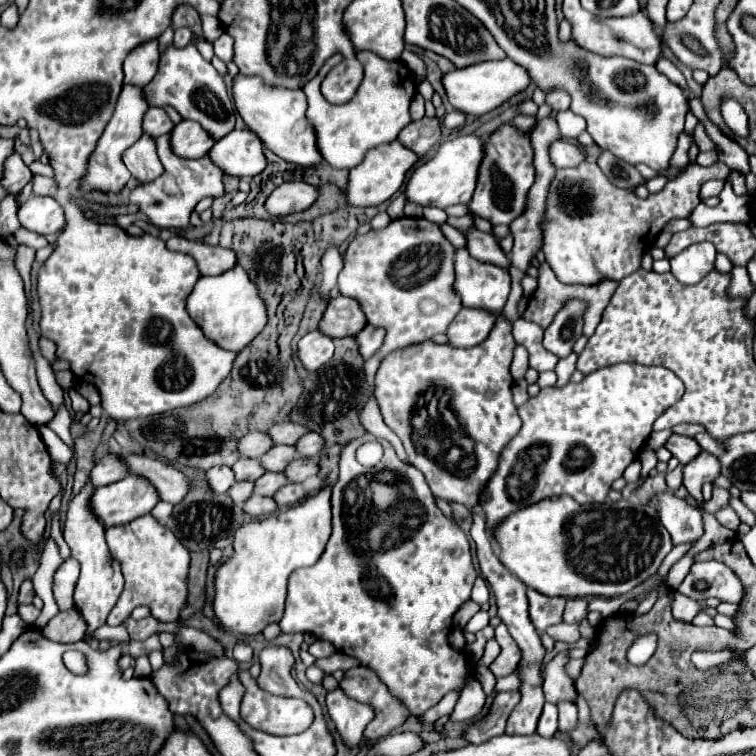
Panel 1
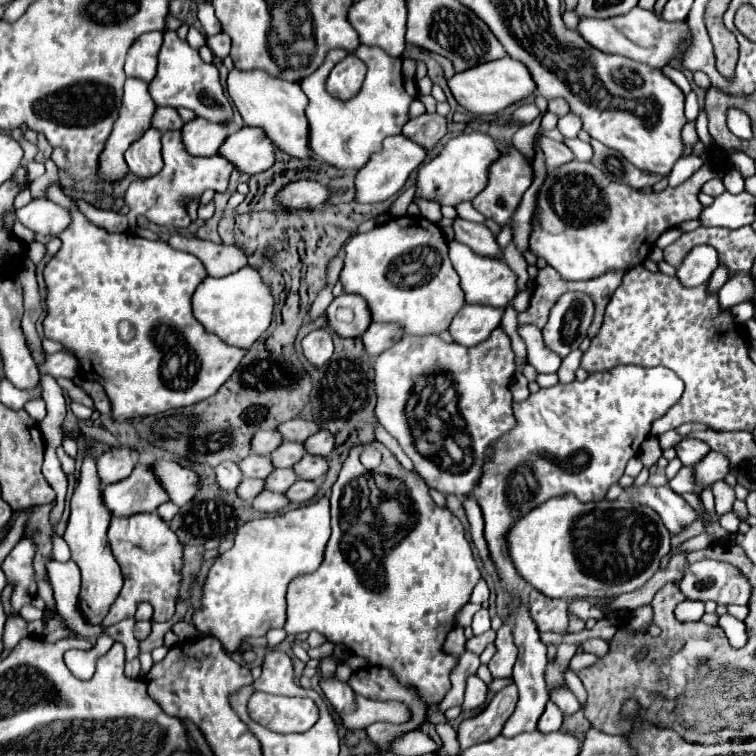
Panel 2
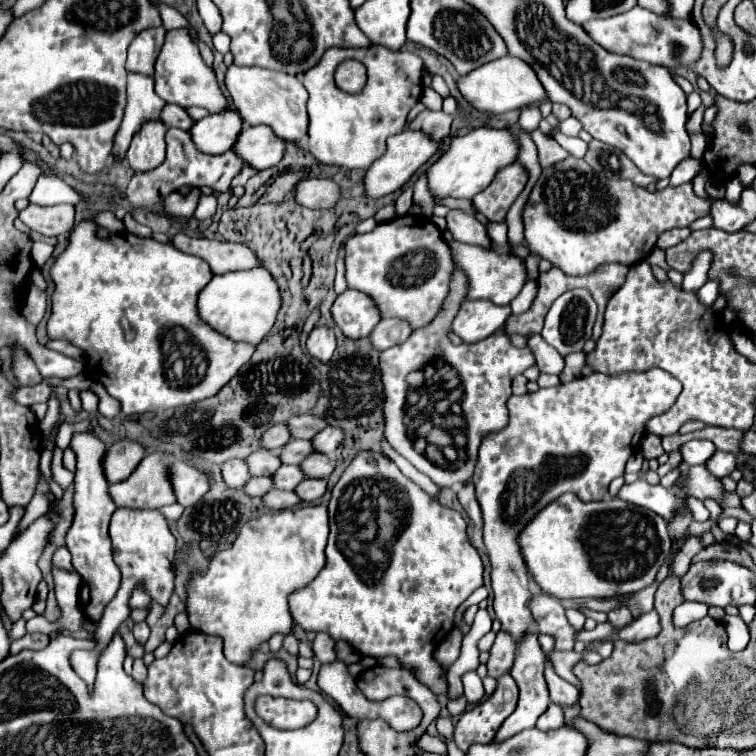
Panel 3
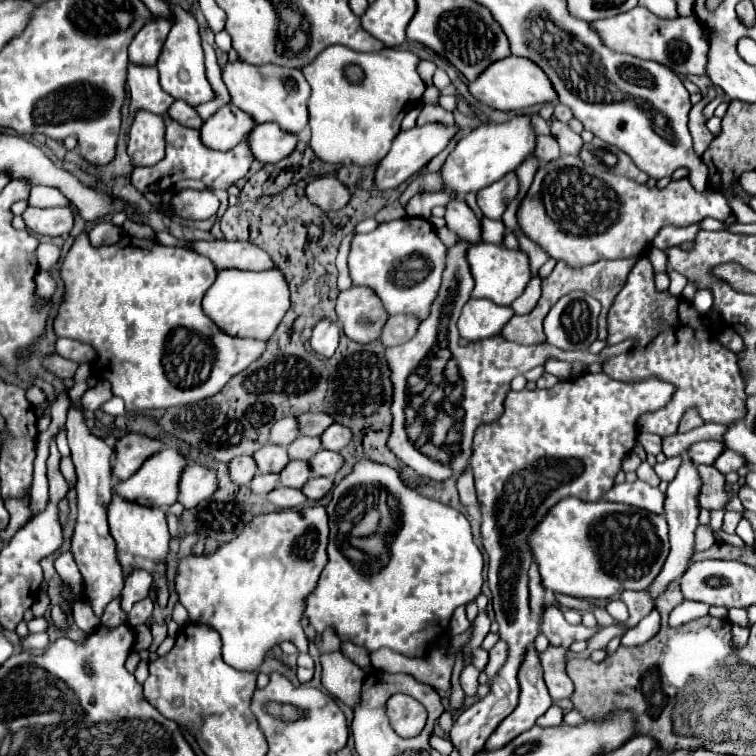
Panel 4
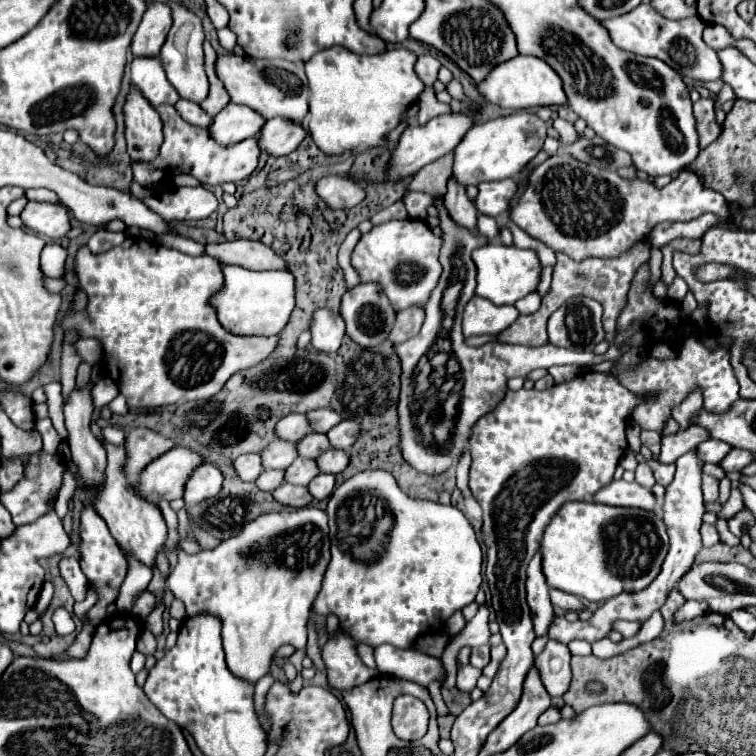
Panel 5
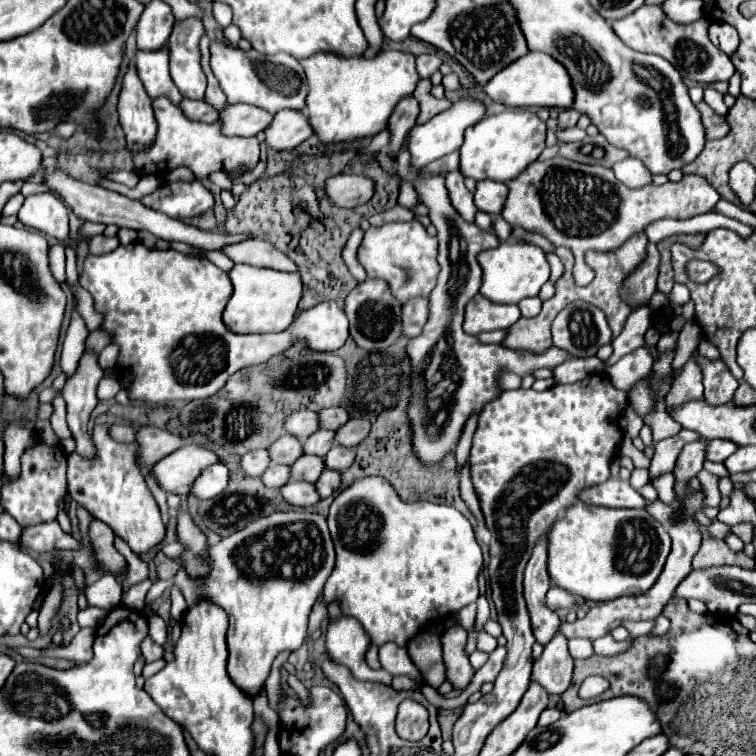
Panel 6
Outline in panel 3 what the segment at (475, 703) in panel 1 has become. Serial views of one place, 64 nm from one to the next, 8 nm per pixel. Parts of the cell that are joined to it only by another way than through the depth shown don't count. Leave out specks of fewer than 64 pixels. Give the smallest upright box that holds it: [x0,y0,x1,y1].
[462,670,484,702]

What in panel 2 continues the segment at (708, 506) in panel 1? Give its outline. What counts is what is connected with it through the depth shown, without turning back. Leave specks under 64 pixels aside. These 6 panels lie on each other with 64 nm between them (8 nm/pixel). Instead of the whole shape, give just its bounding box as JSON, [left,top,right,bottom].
[712,480,736,514]

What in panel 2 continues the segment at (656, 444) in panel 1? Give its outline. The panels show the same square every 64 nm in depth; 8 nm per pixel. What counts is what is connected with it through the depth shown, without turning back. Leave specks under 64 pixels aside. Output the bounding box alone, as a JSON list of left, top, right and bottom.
[658,432,684,450]

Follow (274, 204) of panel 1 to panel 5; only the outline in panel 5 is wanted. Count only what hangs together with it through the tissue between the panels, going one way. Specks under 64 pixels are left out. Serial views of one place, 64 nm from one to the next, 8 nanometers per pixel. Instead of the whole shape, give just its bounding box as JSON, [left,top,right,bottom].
[316,174,366,210]

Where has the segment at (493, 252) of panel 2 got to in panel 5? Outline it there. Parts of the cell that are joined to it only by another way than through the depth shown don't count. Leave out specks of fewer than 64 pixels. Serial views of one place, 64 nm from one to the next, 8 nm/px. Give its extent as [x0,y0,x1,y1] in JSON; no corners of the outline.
[444,176,478,228]

